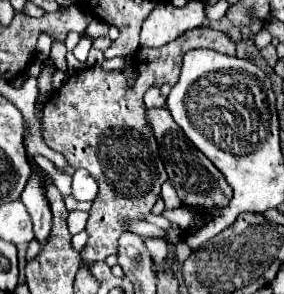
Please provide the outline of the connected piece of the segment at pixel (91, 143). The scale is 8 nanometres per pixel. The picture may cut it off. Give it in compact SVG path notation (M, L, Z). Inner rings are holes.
M196 27L196 29L182 33L178 39L170 41L164 47L140 49L138 57L136 57L138 77L136 77L134 89L128 89L126 79L122 77L122 71L104 71L102 67L86 67L86 69L70 75L64 81L64 85L60 89L52 91L52 95L46 99L44 109L42 109L42 113L44 113L44 135L42 137L44 137L46 145L50 149L62 153L72 167L86 169L98 181L98 187L100 187L100 191L92 203L90 219L86 225L86 231L90 237L84 247L84 259L88 259L88 263L104 261L108 255L116 253L118 237L122 231L126 231L122 227L122 221L124 219L144 219L152 211L154 203L158 201L160 187L166 181L166 171L164 171L164 165L160 163L160 157L156 155L156 141L152 139L150 127L144 119L146 107L144 107L142 97L150 87L160 87L162 83L174 85L180 75L180 63L182 63L184 53L190 49L202 49L202 47L224 53L224 55L232 55L232 57L236 55L234 41L226 33L214 31L210 27Z

